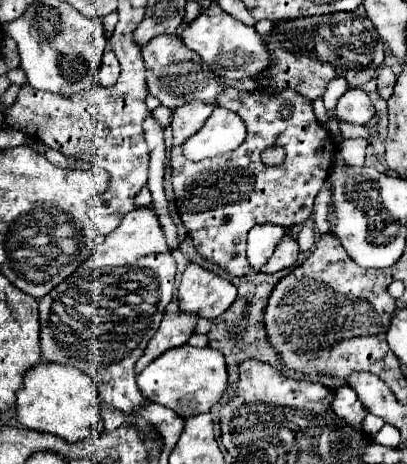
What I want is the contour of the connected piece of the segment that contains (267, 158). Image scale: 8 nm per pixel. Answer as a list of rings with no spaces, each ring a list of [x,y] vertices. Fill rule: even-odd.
[[[266,148],[262,152],[262,162],[266,166],[280,166],[284,162],[284,158],[286,158],[286,152],[282,148]]]

